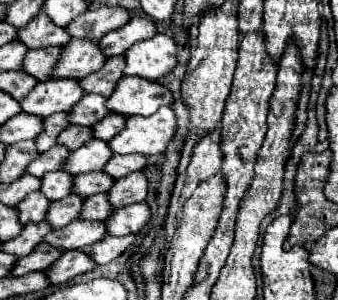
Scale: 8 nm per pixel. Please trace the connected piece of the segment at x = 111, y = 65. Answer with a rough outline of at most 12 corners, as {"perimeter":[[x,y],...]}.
{"perimeter":[[110,57],[102,71],[78,83],[86,93],[108,97],[124,77],[124,59]]}

